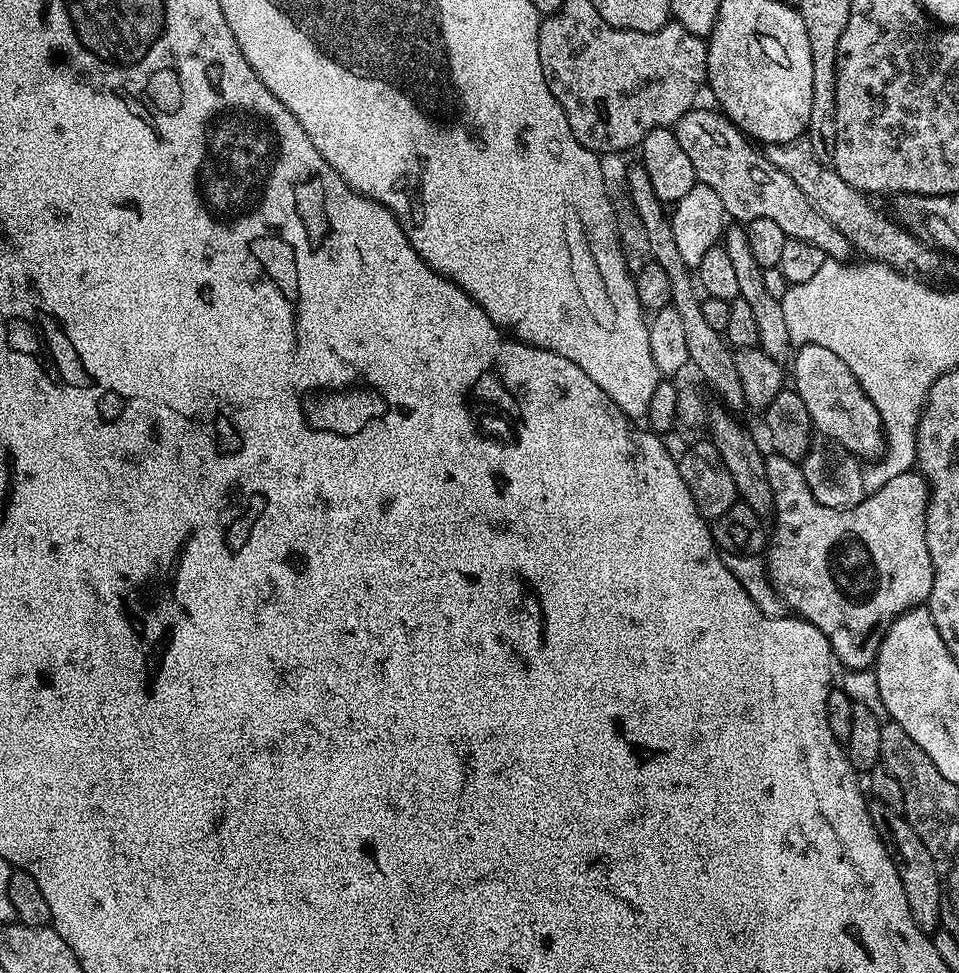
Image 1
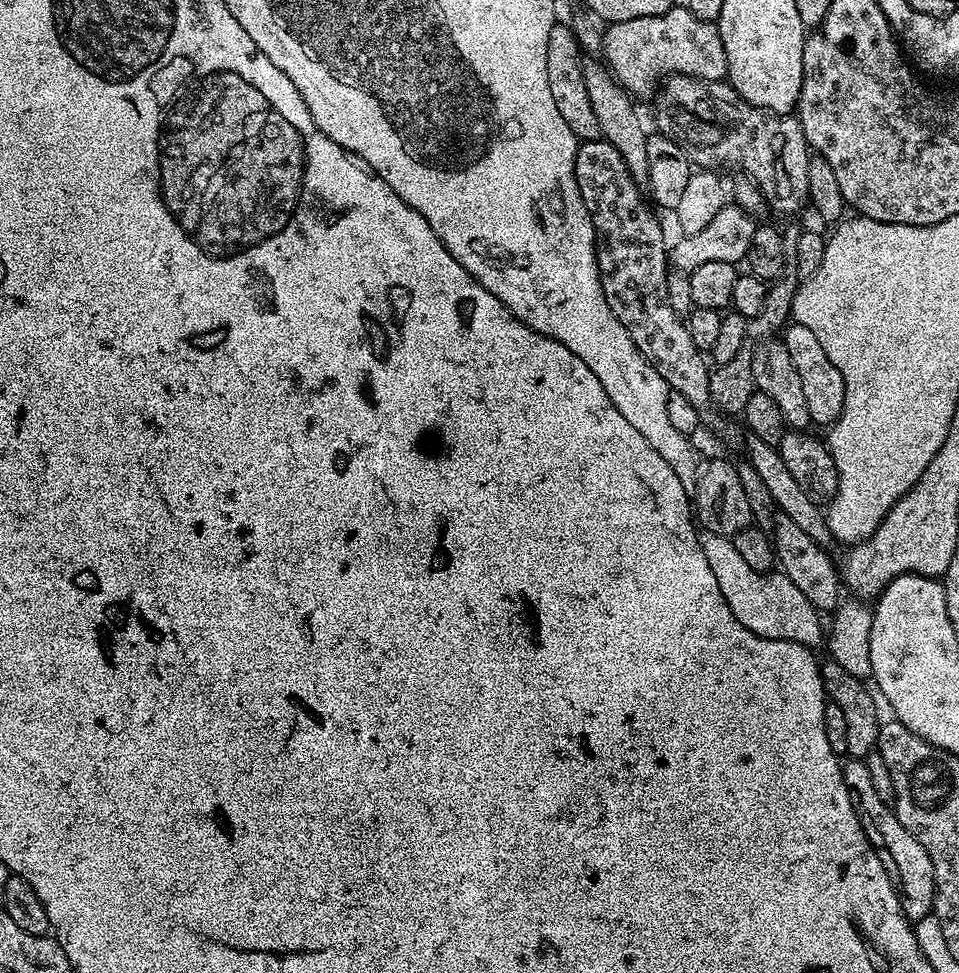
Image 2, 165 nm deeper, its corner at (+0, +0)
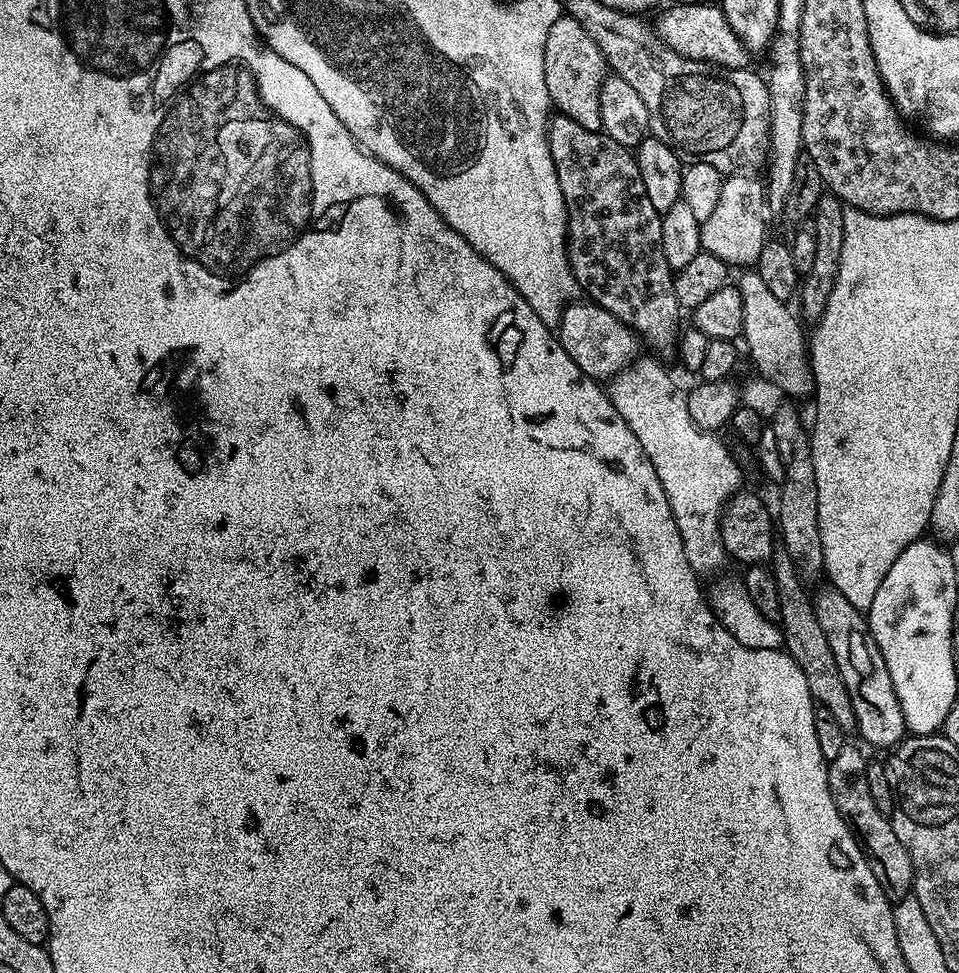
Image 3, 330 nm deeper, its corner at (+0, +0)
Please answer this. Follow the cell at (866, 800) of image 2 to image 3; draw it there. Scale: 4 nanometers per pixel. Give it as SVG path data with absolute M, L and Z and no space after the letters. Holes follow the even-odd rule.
M852 742L845 743L844 749L833 760L828 761L828 789L834 798L834 806L838 806L838 814L854 829L855 835L862 841L864 855L868 857L870 870L874 870L874 878L878 878L878 886L882 886L888 899L895 902L912 892L912 859L906 846L902 846L902 842L898 842L898 834L894 834L891 819L884 816L882 810L878 810L878 806L874 806L874 798L870 798L869 763L869 757L864 757L852 745Z

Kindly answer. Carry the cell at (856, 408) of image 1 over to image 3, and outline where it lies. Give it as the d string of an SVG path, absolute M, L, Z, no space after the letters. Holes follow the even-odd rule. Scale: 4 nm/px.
M744 270L739 273L738 287L742 296L742 322L744 331L742 341L748 347L748 356L756 367L755 375L768 379L782 390L785 397L808 396L814 392L812 370L809 357L806 355L806 338L802 336L801 321L788 309L785 301L774 298L770 290L766 290L766 282L762 282L755 270Z

